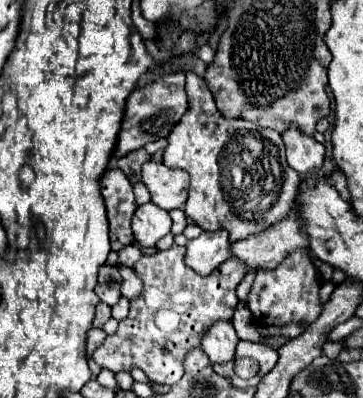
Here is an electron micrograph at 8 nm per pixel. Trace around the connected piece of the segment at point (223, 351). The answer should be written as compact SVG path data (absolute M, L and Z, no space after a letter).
M217 323L209 335L205 335L203 351L209 357L211 363L227 363L235 359L235 349L237 349L239 337L233 329L231 323Z

